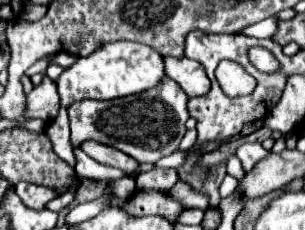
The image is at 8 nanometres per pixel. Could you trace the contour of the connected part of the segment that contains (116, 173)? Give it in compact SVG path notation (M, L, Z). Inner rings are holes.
M74 149L76 155L76 175L80 179L118 179L124 177L124 173L120 169L114 167L104 167L100 163L96 163L92 157L88 157L82 149Z

